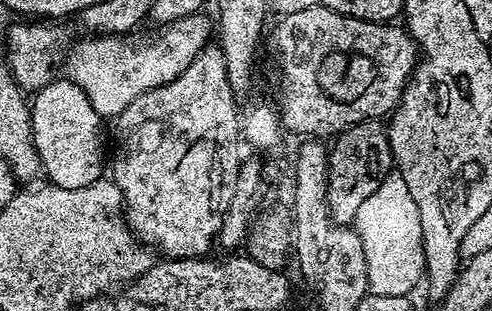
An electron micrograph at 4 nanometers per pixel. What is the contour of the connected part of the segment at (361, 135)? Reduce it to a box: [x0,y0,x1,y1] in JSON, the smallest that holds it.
[326,119,394,225]

